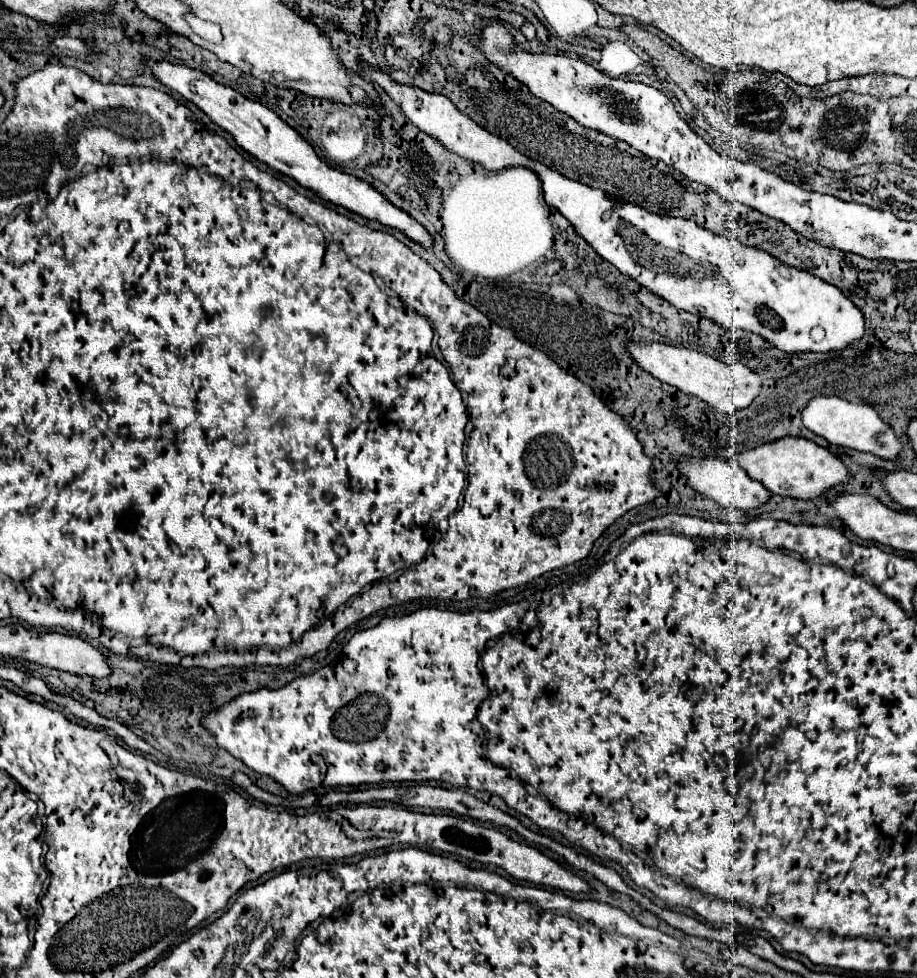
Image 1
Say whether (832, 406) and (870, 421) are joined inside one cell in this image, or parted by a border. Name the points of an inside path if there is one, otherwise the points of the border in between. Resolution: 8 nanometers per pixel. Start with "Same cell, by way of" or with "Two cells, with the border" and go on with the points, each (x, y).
Same cell, by way of (851, 413)

